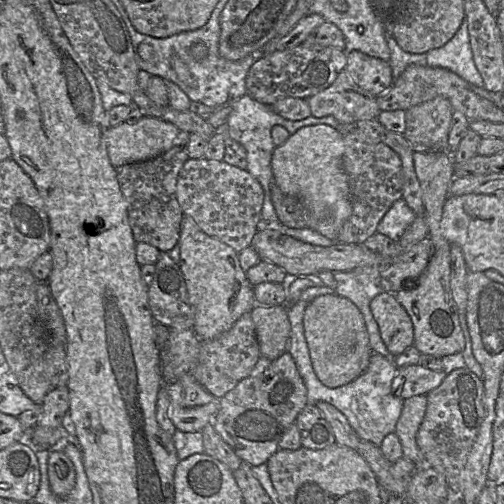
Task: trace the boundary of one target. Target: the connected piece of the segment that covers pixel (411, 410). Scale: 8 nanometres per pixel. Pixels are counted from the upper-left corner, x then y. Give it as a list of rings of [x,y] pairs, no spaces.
[[[415,395],[404,400],[394,431],[402,445],[403,457],[412,461],[415,464],[416,470],[430,467],[425,462],[425,458],[416,443],[416,435],[423,421],[426,408],[426,395]]]

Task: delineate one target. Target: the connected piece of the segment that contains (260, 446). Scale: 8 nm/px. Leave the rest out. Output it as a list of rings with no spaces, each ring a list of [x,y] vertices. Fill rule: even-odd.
[[[286,351],[276,360],[261,356],[250,375],[219,399],[213,425],[242,461],[259,466],[279,450],[283,435],[307,403],[307,389],[291,354]]]

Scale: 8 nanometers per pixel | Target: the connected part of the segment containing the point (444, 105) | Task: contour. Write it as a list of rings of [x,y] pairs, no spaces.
[[[442,96],[413,106],[405,111],[405,131],[403,136],[414,152],[447,151],[453,111],[450,101]]]

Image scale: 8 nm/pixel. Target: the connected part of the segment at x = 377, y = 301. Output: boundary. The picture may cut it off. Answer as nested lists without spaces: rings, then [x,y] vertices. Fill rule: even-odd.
[[[380,292],[371,298],[369,307],[381,339],[392,355],[399,355],[413,345],[413,323],[394,293]]]

